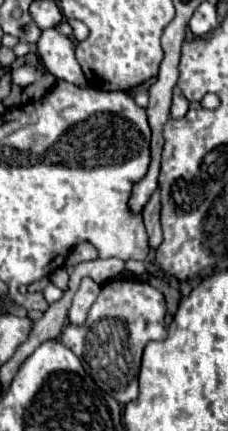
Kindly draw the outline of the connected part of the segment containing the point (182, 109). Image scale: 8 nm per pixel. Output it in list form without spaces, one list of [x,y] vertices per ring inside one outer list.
[[[178,86],[174,88],[174,100],[172,100],[172,110],[170,110],[170,116],[172,118],[182,118],[186,112],[188,112],[188,100],[184,98],[182,90],[178,90]]]

